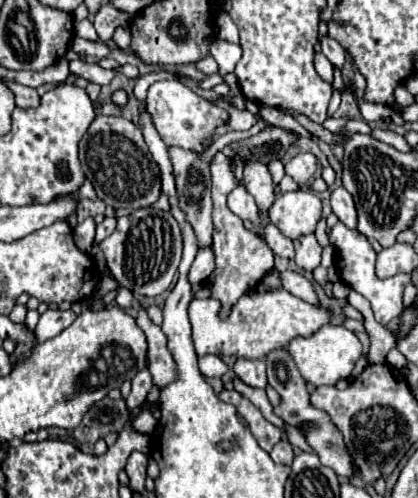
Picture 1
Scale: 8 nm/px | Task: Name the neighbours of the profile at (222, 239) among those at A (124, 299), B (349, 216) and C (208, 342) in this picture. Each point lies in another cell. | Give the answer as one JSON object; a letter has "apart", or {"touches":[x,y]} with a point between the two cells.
{"A":"apart","B":"apart","C":{"touches":[231,307]}}

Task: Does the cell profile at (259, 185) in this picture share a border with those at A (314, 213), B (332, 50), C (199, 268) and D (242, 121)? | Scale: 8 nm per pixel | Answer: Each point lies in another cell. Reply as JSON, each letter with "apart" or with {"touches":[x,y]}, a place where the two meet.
{"A":{"touches":[269,207]},"B":"apart","C":"apart","D":"apart"}

